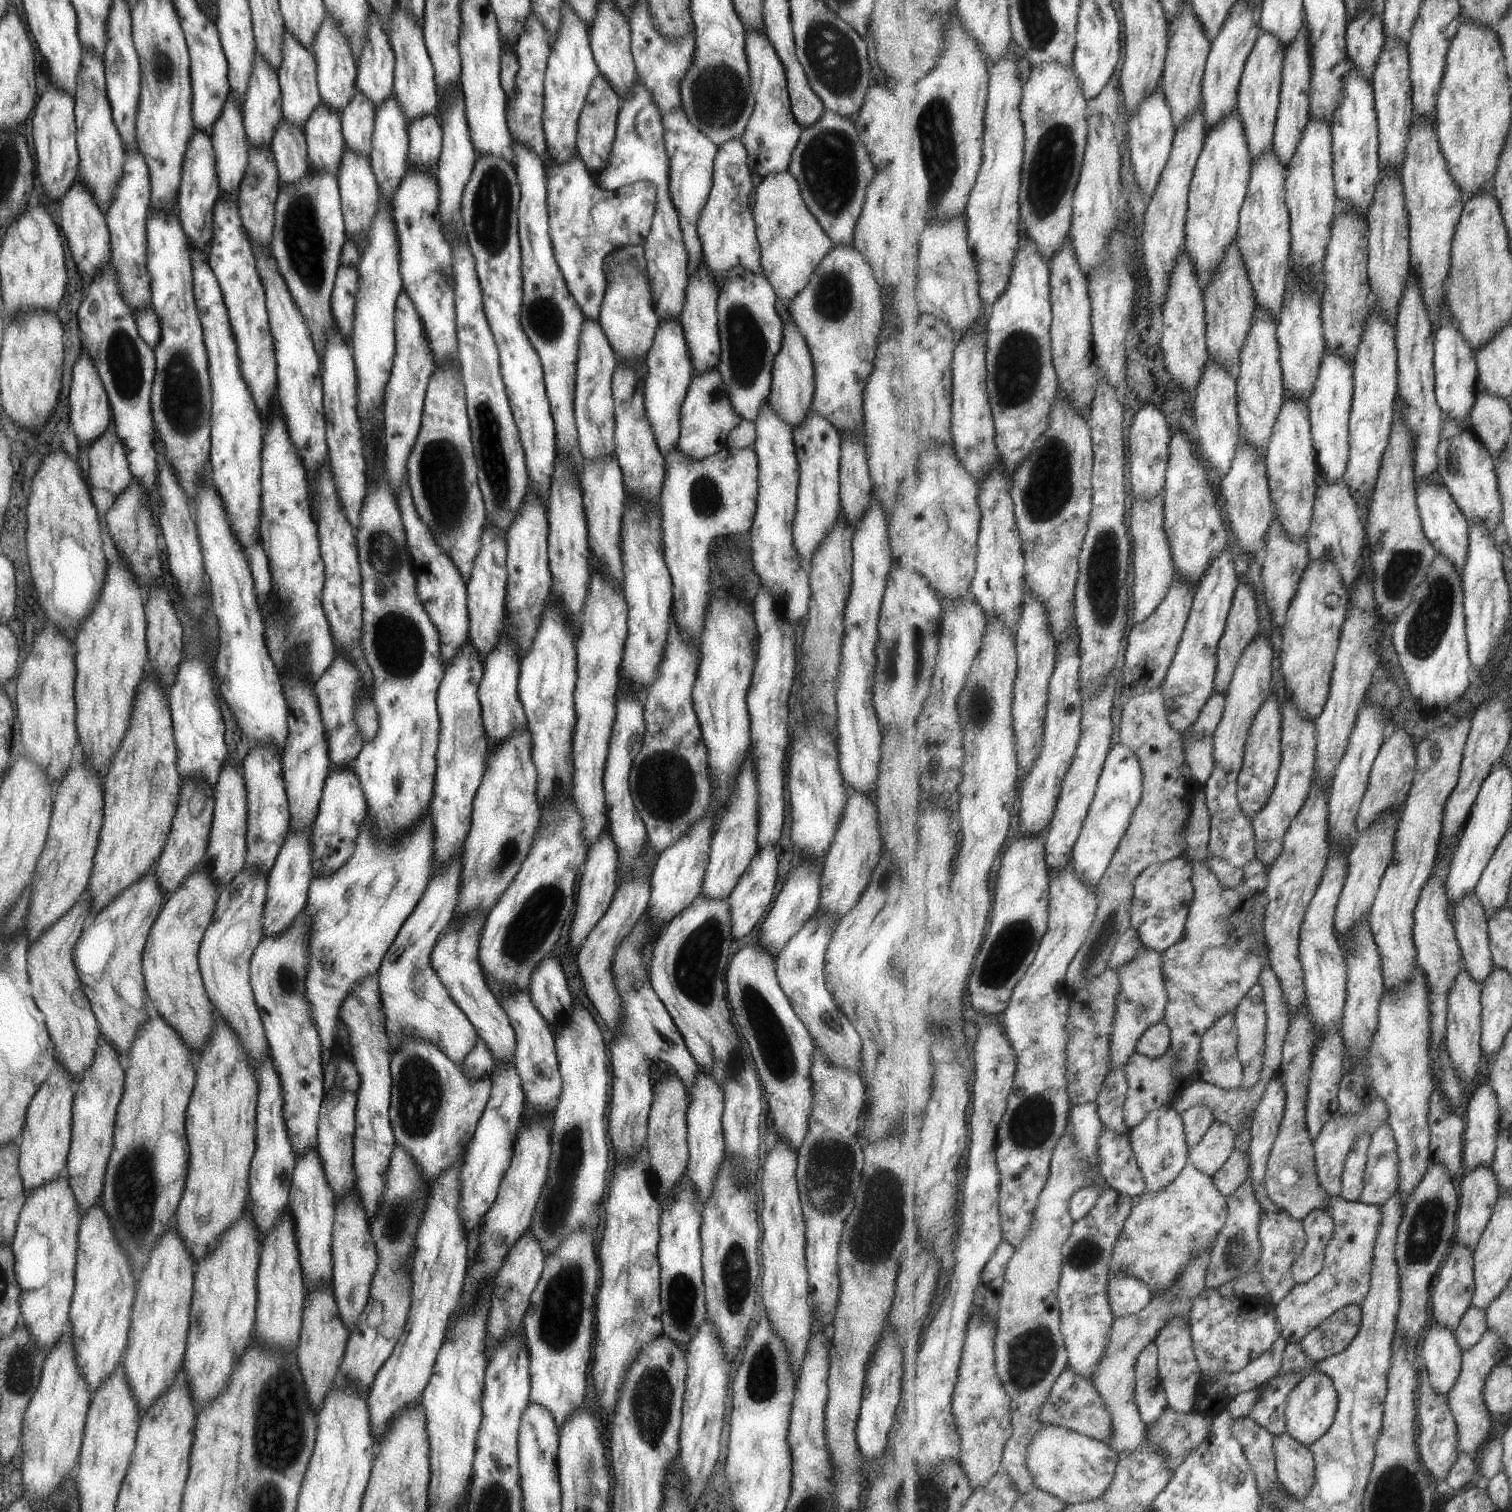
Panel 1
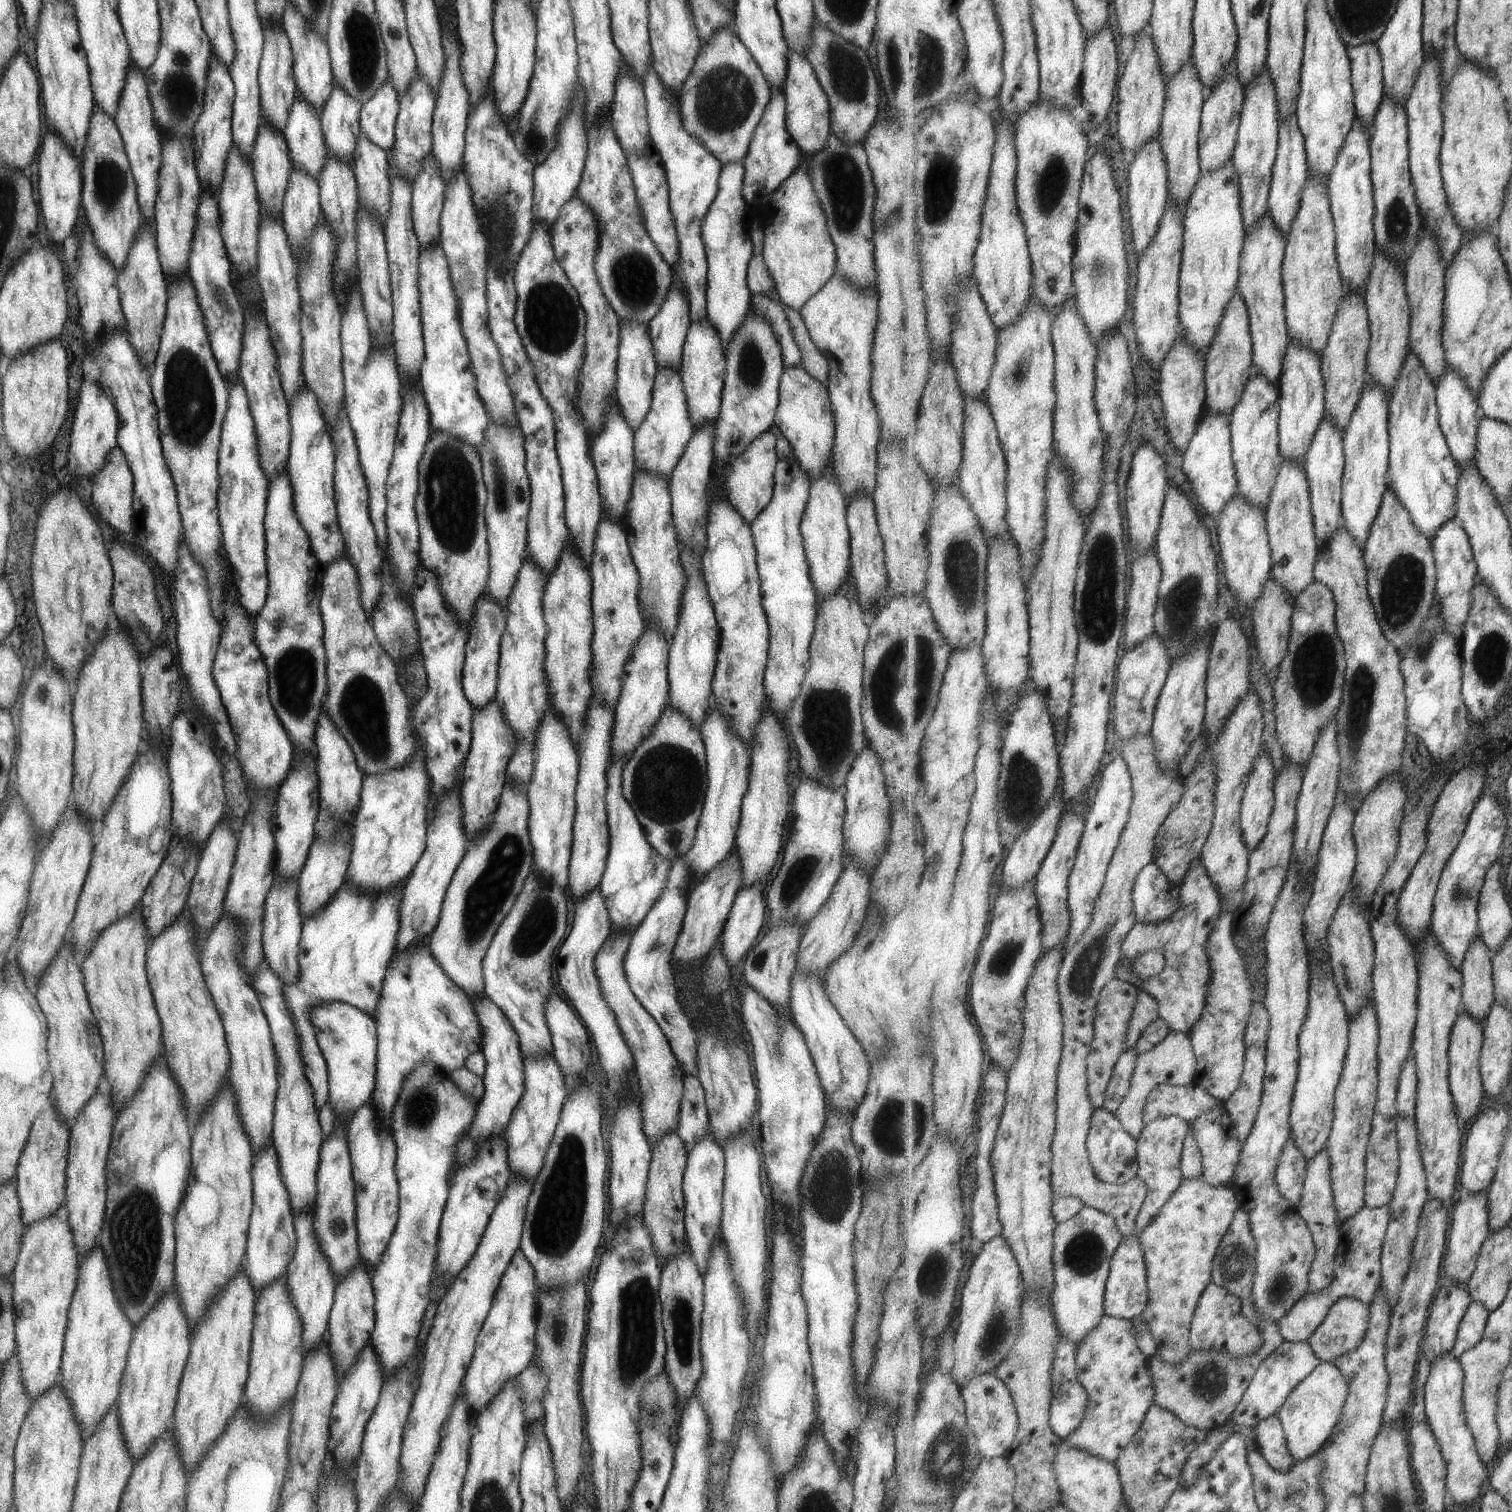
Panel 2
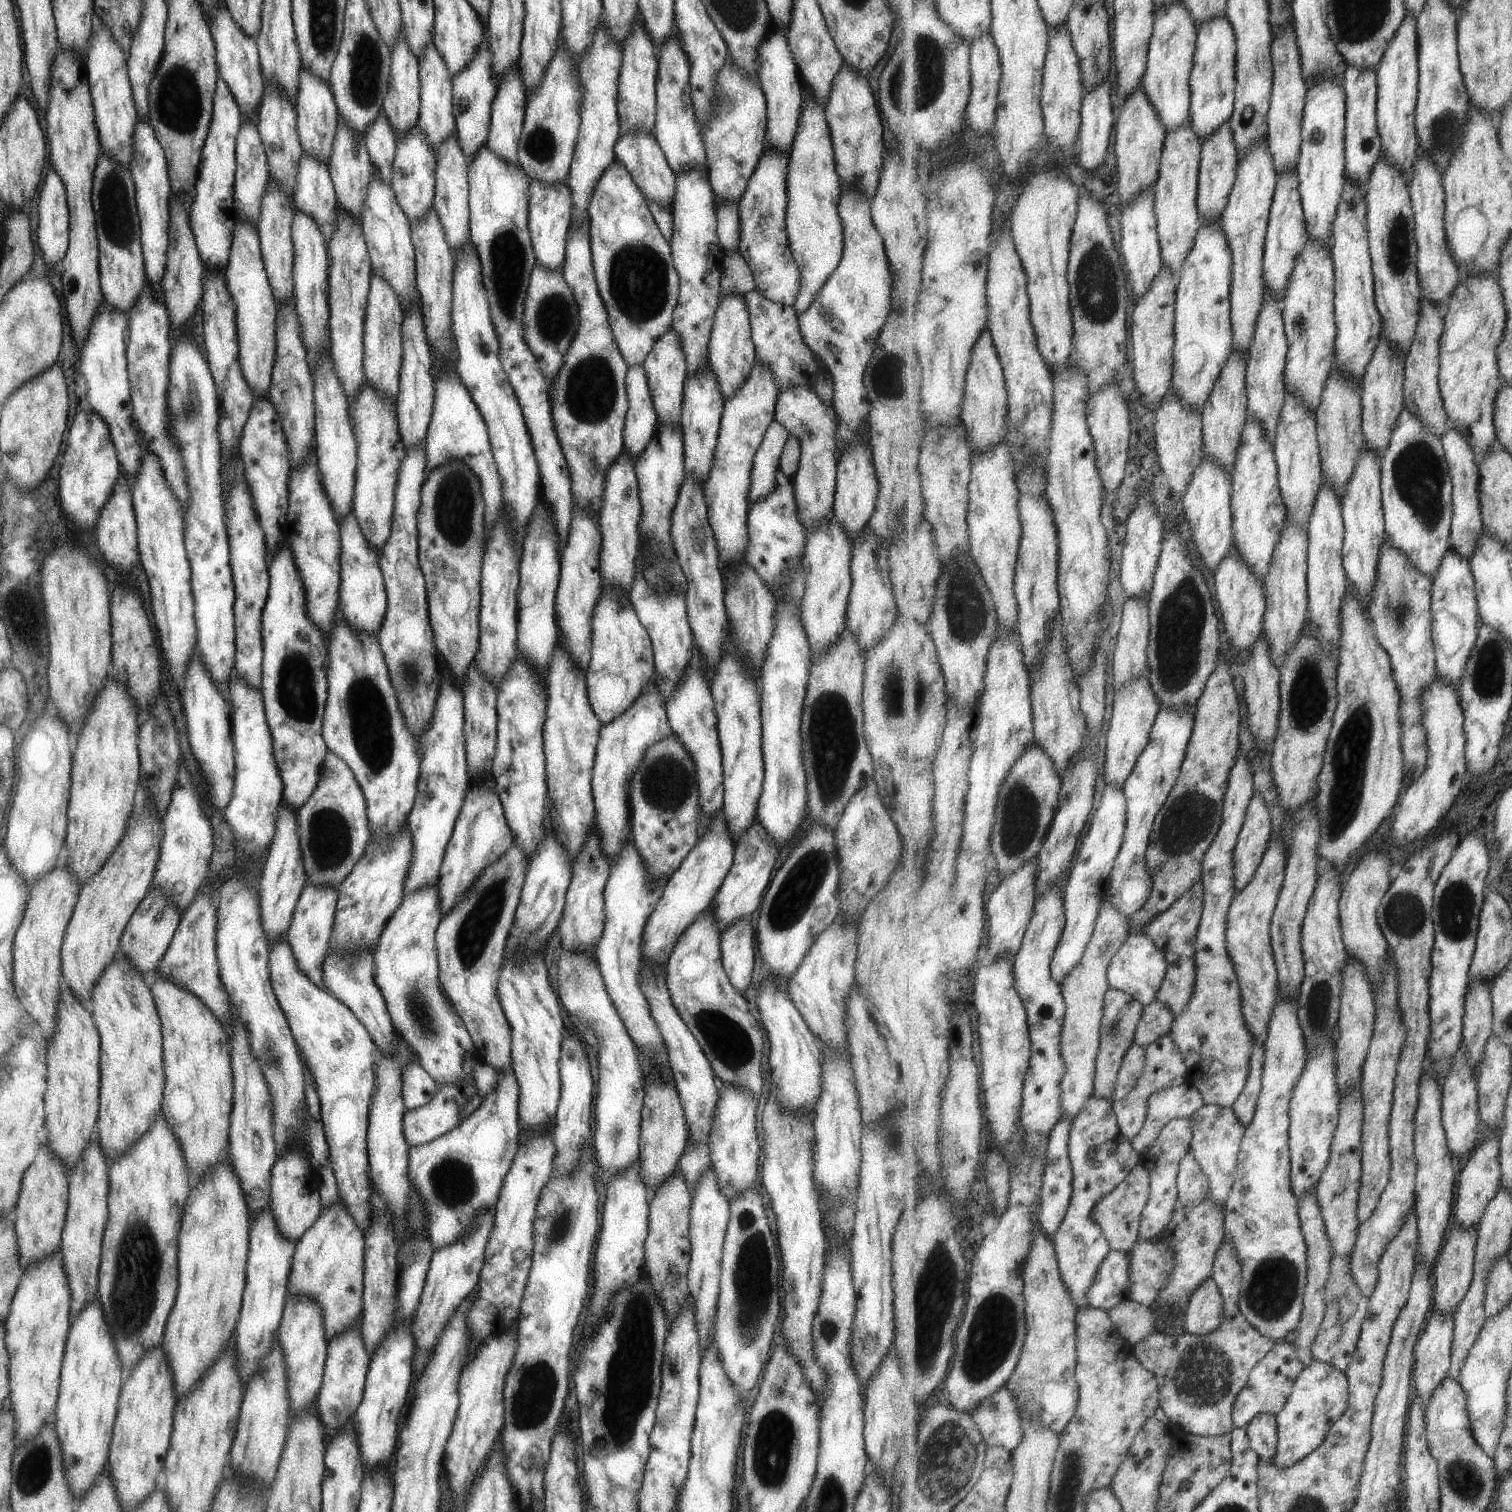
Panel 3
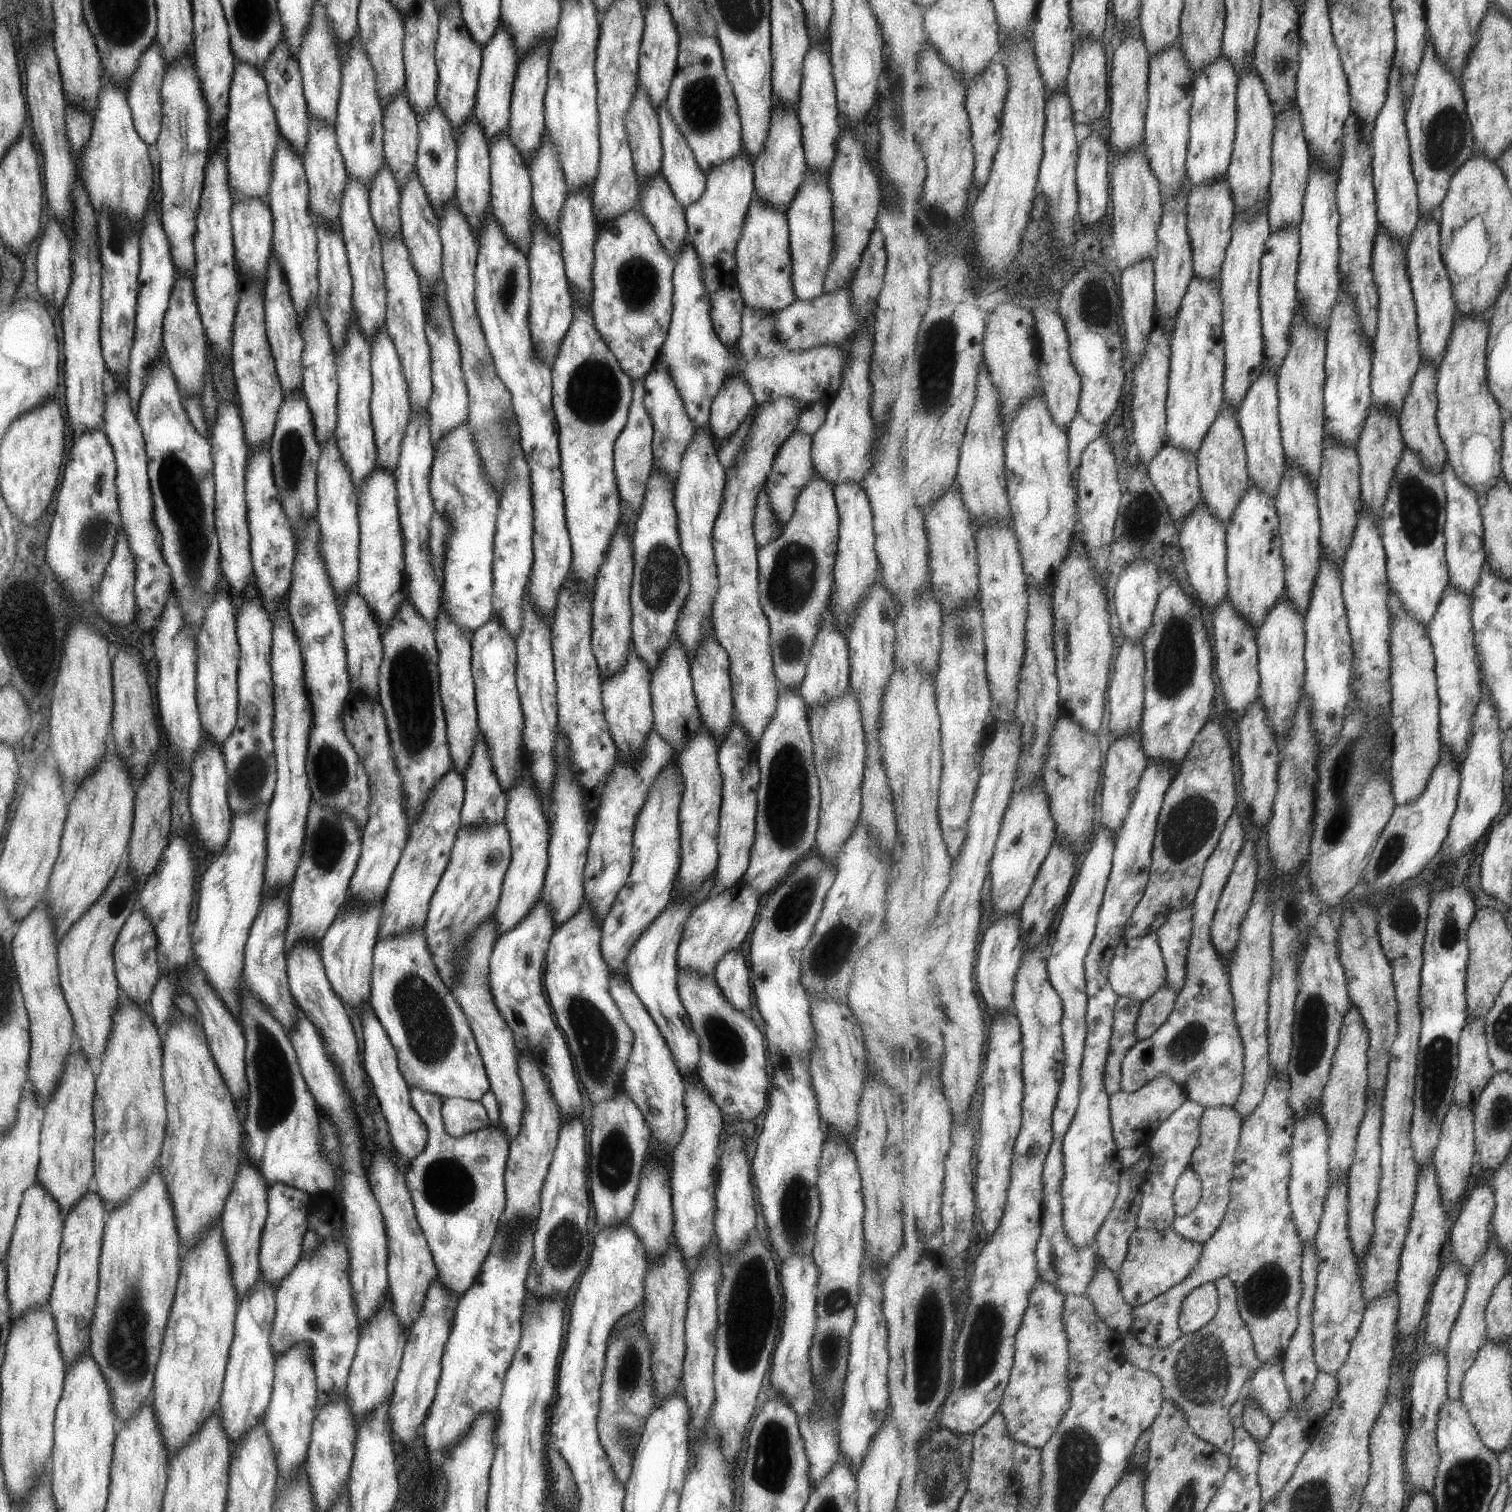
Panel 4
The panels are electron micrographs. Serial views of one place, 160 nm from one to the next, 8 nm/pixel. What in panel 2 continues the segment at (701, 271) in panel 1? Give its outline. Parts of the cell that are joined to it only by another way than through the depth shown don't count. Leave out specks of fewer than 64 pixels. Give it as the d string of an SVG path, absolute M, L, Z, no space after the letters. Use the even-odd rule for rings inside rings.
M706 318L690 323L683 341L681 358L677 370L682 382L688 417L692 422L693 430L693 427L701 426L704 422L713 421L720 411L725 366L724 346Z

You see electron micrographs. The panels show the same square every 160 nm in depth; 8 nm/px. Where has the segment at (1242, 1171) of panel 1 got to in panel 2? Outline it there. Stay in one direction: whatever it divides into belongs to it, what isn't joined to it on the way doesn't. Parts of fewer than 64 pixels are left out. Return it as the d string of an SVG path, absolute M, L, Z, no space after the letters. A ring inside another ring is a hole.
M1256 998L1253 1012L1250 1016L1246 1028L1246 1064L1243 1073L1242 1085L1235 1090L1234 1096L1226 1103L1225 1108L1230 1112L1235 1126L1238 1128L1238 1135L1242 1142L1242 1148L1245 1141L1250 1137L1254 1129L1255 1121L1258 1120L1258 1112L1262 1108L1262 1096L1264 1093L1264 1082L1266 1080L1266 1052L1268 1047L1268 1036L1270 1033L1270 1014L1263 1004L1262 999Z

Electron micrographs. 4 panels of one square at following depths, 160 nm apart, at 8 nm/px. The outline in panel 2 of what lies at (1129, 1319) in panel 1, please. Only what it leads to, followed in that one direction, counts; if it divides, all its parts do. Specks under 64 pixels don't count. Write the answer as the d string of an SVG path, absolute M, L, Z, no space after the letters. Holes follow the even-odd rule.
M1106 1314L1078 1346L1077 1372L1078 1381L1087 1390L1089 1400L1084 1421L1073 1434L1070 1434L1068 1443L1073 1448L1115 1464L1122 1456L1122 1452L1134 1441L1135 1435L1146 1421L1147 1413L1155 1404L1154 1377L1150 1372L1149 1358L1137 1346L1134 1322Z

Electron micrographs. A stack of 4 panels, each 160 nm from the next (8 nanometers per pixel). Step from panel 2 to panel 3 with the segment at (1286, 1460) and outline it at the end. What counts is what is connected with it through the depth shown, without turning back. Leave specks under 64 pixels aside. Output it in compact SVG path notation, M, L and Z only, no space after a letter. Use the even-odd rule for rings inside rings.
M1261 1413L1247 1426L1250 1445L1264 1463L1271 1464L1278 1451L1279 1429L1275 1415Z

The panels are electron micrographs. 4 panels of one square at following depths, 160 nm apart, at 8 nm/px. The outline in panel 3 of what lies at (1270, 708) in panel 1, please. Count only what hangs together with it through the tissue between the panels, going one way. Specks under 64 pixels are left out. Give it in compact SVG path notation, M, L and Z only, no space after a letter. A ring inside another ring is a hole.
M1255 793L1234 850L1236 896L1255 878L1271 842L1271 814L1261 794Z

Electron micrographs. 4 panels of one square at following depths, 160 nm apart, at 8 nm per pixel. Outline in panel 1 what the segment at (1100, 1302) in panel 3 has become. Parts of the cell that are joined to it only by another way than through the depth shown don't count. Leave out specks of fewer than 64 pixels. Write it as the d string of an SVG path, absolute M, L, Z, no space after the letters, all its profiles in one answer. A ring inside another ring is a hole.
M1119 1273L1108 1281L1111 1310L1116 1317L1139 1314L1154 1299L1150 1286L1135 1275Z

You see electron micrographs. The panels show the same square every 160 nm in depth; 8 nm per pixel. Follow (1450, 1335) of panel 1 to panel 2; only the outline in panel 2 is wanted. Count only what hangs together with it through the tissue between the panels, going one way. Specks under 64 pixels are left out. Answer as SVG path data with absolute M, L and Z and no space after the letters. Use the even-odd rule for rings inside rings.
M1452 1352L1433 1361L1426 1384L1426 1413L1447 1463L1448 1501L1461 1508L1472 1506L1475 1504L1475 1498L1481 1494L1489 1472L1478 1453L1475 1437L1467 1422L1464 1407L1464 1370Z

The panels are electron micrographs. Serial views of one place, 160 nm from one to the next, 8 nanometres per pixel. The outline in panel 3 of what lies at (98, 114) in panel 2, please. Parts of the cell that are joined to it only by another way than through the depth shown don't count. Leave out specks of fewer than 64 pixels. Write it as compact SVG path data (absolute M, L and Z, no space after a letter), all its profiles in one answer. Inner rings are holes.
M100 152L92 172L90 201L98 242L98 271L103 301L116 311L125 313L145 288L140 224L130 170Z

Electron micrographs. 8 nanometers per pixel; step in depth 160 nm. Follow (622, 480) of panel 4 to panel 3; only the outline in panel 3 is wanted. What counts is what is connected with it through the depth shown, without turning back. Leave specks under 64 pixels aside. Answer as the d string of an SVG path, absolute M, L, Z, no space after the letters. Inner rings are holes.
M642 365L628 367L624 378L628 407L622 428L624 454L635 460L651 440L659 422Z

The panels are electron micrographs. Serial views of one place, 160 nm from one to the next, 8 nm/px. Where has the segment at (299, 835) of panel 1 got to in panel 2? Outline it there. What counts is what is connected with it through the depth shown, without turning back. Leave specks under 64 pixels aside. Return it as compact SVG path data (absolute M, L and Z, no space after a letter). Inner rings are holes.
M295 879L273 880L266 894L262 918L261 940L264 960L270 966L272 973L287 985L295 983L300 975L297 957L303 918L298 909L296 884Z

